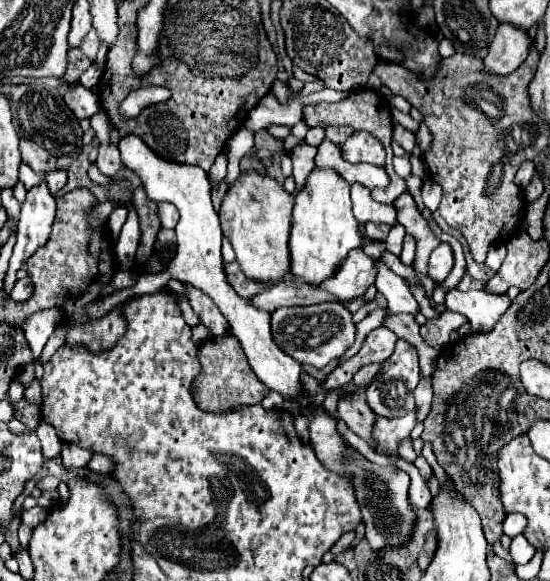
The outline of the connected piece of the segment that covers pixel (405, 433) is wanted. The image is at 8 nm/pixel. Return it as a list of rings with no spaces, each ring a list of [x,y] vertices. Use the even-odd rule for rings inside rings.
[[[412,409],[404,417],[398,417],[398,419],[376,417],[376,421],[372,425],[374,453],[384,455],[388,459],[400,459],[398,445],[400,445],[400,441],[410,439],[410,433],[418,423],[416,413],[418,413],[418,409]]]

